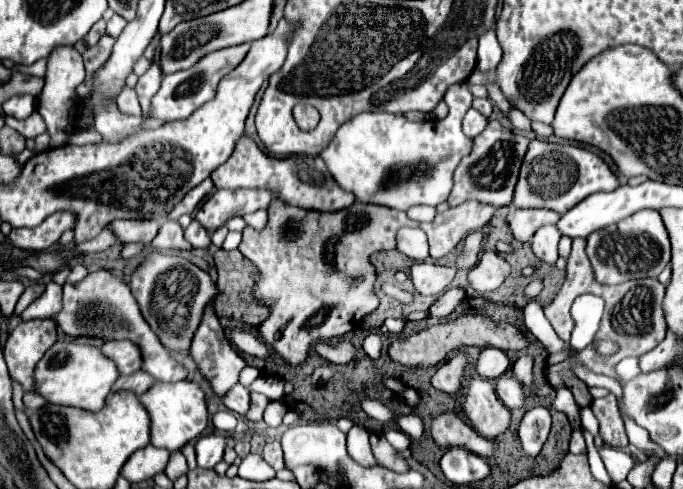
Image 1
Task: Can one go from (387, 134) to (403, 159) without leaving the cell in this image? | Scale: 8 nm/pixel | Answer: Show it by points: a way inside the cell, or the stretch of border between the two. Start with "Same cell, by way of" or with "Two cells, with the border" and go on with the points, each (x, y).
Same cell, by way of (395, 146)

